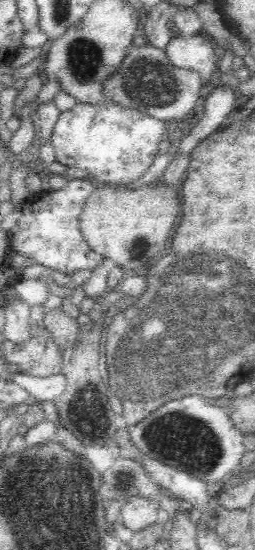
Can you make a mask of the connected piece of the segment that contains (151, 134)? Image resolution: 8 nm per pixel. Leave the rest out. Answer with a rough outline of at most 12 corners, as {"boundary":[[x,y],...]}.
{"boundary":[[111,100],[61,112],[56,161],[96,184],[147,172],[167,122]]}

